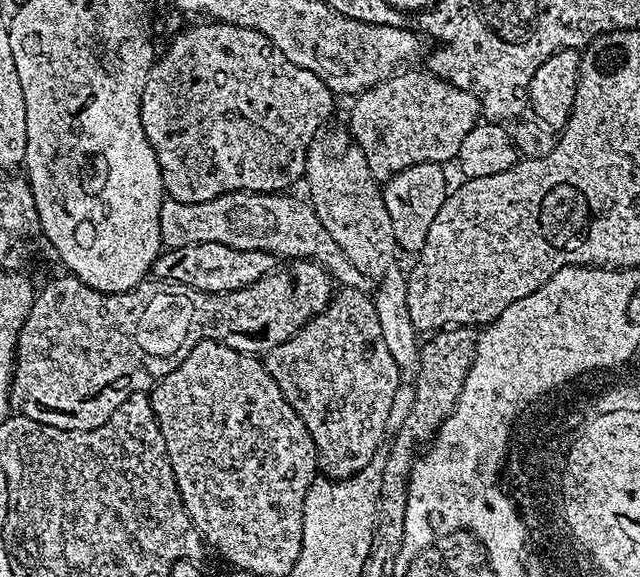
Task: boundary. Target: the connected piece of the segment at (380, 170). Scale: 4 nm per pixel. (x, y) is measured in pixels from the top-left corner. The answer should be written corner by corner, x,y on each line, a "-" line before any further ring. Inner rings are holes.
410,69
393,73
388,76
393,78
388,78
385,82
377,81
367,90
355,95
353,102
356,103
353,104
352,115
348,118
348,126
352,129
351,141
355,149
364,153
370,172
380,184
386,184
392,175
400,174
406,168
423,162
451,163
457,157
462,140
466,139
466,134
478,122
476,97
454,88
440,78
433,78
427,72
419,74
418,71

